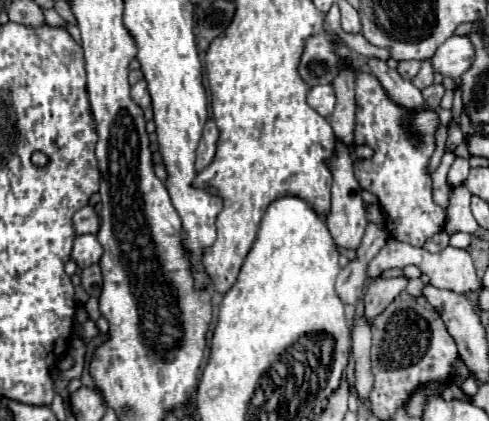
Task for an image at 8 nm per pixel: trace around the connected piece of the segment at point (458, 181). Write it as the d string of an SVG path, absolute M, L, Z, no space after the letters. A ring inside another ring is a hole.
M458 157L458 159L452 163L450 171L448 171L448 183L450 183L450 187L452 187L452 189L454 189L454 187L460 187L460 185L466 181L468 171L470 171L468 159Z

